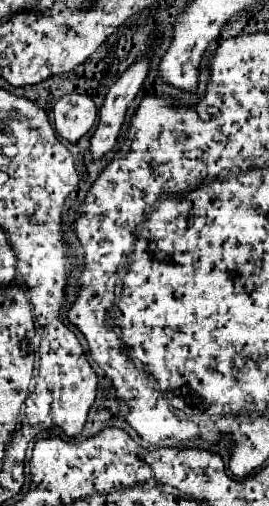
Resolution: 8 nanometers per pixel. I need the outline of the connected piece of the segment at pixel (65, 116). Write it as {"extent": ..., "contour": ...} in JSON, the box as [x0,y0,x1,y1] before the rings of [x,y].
{"extent":[53,93,97,143],"contour":[[[69,93],[63,95],[55,107],[53,107],[53,121],[57,133],[75,143],[79,137],[83,137],[95,123],[97,107],[87,95]]]}

